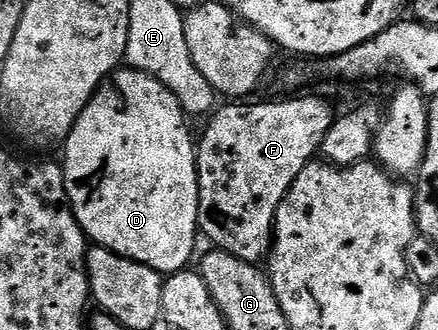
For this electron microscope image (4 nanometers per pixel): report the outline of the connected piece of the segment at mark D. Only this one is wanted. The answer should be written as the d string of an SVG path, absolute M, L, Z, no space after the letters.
M121 66L112 76L105 77L63 141L69 205L94 245L110 248L115 254L151 266L162 274L190 267L193 247L199 241L199 182L195 136L189 133L188 122L177 95L150 72Z

